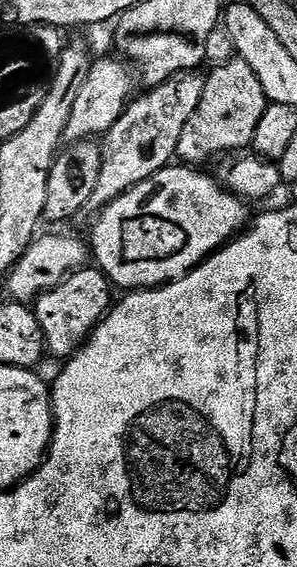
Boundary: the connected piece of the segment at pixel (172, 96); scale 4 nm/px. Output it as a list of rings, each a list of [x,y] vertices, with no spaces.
[[[199,71],[177,73],[165,83],[143,91],[147,93],[141,94],[139,98],[136,96],[128,104],[117,123],[113,123],[113,127],[102,138],[101,175],[85,206],[88,214],[98,214],[99,210],[113,203],[113,199],[127,193],[134,185],[149,179],[157,171],[168,168],[176,160],[181,131],[185,123],[189,123],[189,115],[197,111],[197,103],[201,103],[204,80],[204,74]]]

